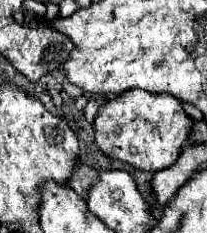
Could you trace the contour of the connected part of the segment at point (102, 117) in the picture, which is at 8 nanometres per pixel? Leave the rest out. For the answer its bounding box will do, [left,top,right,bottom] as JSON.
[93,88,191,172]

